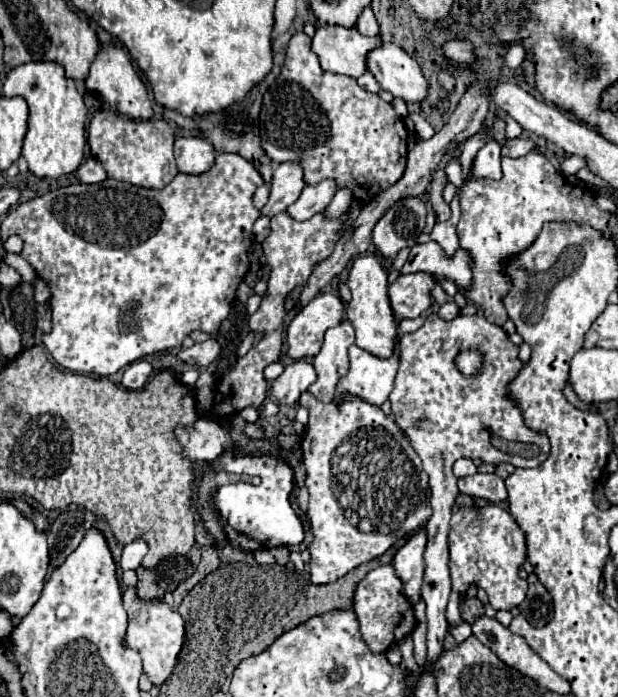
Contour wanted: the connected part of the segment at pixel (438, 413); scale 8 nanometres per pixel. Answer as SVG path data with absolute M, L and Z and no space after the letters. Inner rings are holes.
M431 313L423 327L419 327L415 333L407 333L401 337L399 341L399 371L395 377L395 389L391 391L391 407L393 407L393 417L395 423L403 429L403 433L407 435L407 439L411 441L411 447L415 449L415 453L421 457L423 461L423 469L429 475L429 487L431 487L431 507L433 507L433 515L427 521L425 529L427 529L427 547L423 553L425 559L425 581L423 581L423 601L427 605L427 647L429 647L429 663L433 663L441 651L443 651L443 639L445 633L449 629L449 623L445 619L445 607L451 595L451 575L449 575L449 541L447 541L447 533L449 533L449 519L451 519L451 509L455 505L455 497L459 495L457 489L457 481L455 475L451 471L453 463L461 457L469 457L475 459L479 457L485 463L511 463L515 467L539 467L551 451L551 443L547 441L545 433L527 429L525 421L523 421L523 411L519 409L519 403L509 395L507 387L511 385L511 381L517 377L517 373L523 369L523 361L519 359L519 347L511 343L511 339L507 337L507 333L499 327L499 325L491 325L481 313L477 315L459 315L451 321L441 319L437 313ZM467 349L477 349L481 351L483 363L481 363L481 371L477 375L463 375L459 373L457 365L455 365L455 357L461 351ZM495 433L501 439L507 441L515 441L515 443L525 443L531 445L527 449L527 457L521 455L509 455L503 453L499 449L495 449L491 445L491 435Z

